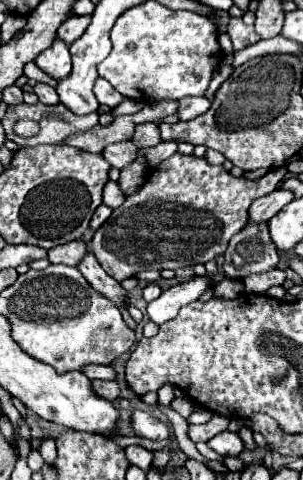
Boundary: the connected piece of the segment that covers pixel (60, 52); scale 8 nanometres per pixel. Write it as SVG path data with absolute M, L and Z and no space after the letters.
M57 38L47 50L43 50L43 52L35 58L35 64L37 64L45 74L49 74L49 76L55 78L55 80L65 78L65 76L71 72L69 46Z

